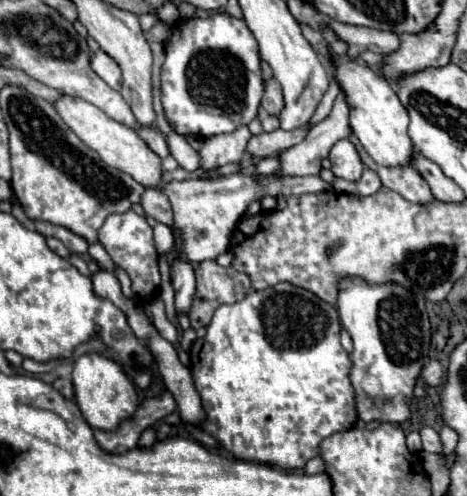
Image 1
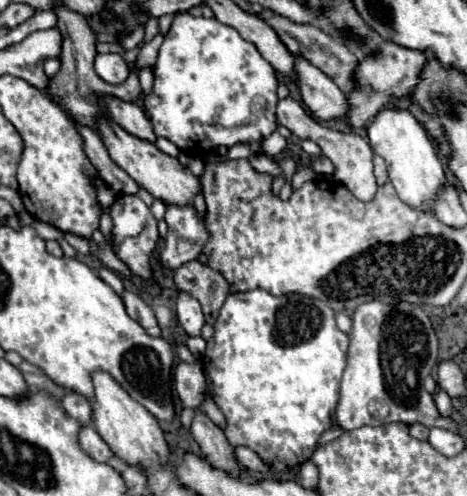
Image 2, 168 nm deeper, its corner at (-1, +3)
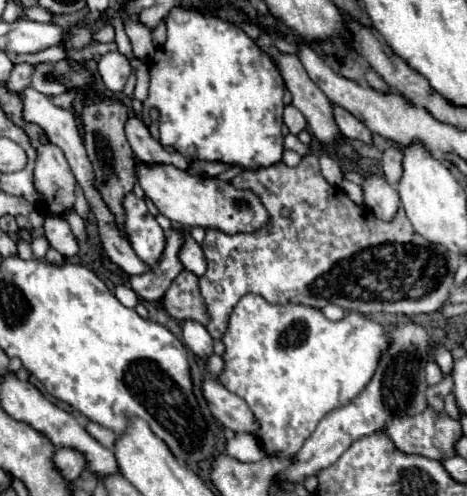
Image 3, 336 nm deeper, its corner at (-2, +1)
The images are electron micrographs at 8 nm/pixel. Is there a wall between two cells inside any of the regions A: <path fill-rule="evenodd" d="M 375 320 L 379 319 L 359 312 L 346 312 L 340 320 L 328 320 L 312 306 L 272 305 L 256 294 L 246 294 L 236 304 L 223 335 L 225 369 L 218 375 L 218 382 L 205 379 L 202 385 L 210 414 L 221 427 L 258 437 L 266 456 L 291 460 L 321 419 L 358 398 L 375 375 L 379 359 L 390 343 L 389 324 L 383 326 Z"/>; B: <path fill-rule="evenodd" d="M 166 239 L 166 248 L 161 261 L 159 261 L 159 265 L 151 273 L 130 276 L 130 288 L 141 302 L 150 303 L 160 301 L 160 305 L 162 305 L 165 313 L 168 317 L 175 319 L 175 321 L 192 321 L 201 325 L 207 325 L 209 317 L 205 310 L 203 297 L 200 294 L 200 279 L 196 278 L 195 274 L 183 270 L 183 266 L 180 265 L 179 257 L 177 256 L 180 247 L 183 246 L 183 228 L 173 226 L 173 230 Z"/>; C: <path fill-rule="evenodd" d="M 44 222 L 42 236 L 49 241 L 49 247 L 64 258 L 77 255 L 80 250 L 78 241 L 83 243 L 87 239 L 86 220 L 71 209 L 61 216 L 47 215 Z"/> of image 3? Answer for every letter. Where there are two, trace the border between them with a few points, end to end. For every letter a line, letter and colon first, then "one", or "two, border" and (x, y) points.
A: two, border (219, 380), (247, 404), (259, 424), (258, 436)
B: two, border (183, 270), (166, 288), (161, 300)
C: two, border (63, 215), (62, 217), (77, 241)

